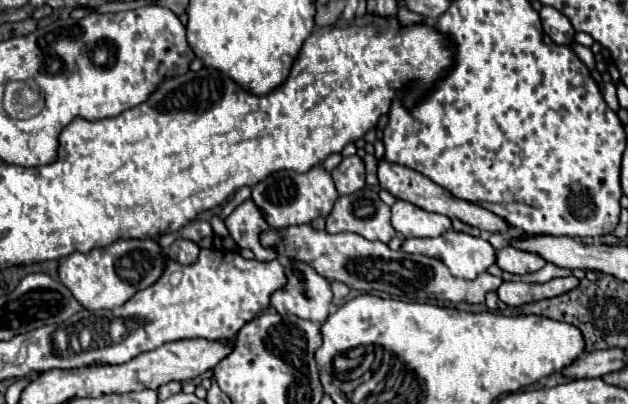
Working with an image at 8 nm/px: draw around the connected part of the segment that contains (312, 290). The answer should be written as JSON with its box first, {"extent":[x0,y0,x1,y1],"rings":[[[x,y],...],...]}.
{"extent":[270,255,332,323],"rings":[[[280,255],[278,261],[284,267],[284,273],[286,273],[286,285],[272,293],[272,297],[270,297],[272,307],[280,315],[292,313],[292,315],[298,315],[298,317],[314,321],[314,323],[324,323],[326,317],[330,315],[330,303],[332,303],[330,281],[326,277],[322,277],[320,273],[316,273],[316,269],[310,263],[296,261],[296,259],[290,259],[290,257],[284,257],[284,255]]]}

